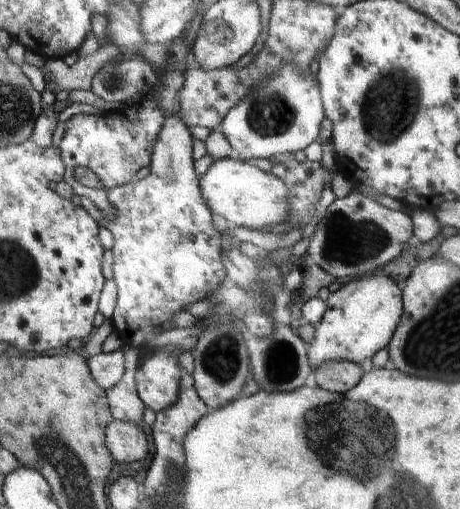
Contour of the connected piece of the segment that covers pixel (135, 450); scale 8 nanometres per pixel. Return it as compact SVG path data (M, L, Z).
M113 420L108 427L107 445L116 463L133 463L149 457L151 441L143 427L129 421Z

